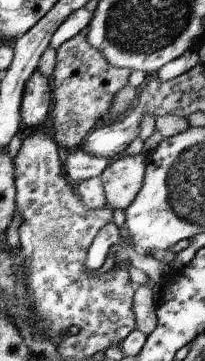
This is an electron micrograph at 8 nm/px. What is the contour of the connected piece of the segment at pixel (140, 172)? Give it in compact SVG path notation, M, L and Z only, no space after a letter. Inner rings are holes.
M120 155L101 173L107 205L112 209L125 209L138 195L143 184L146 157Z

